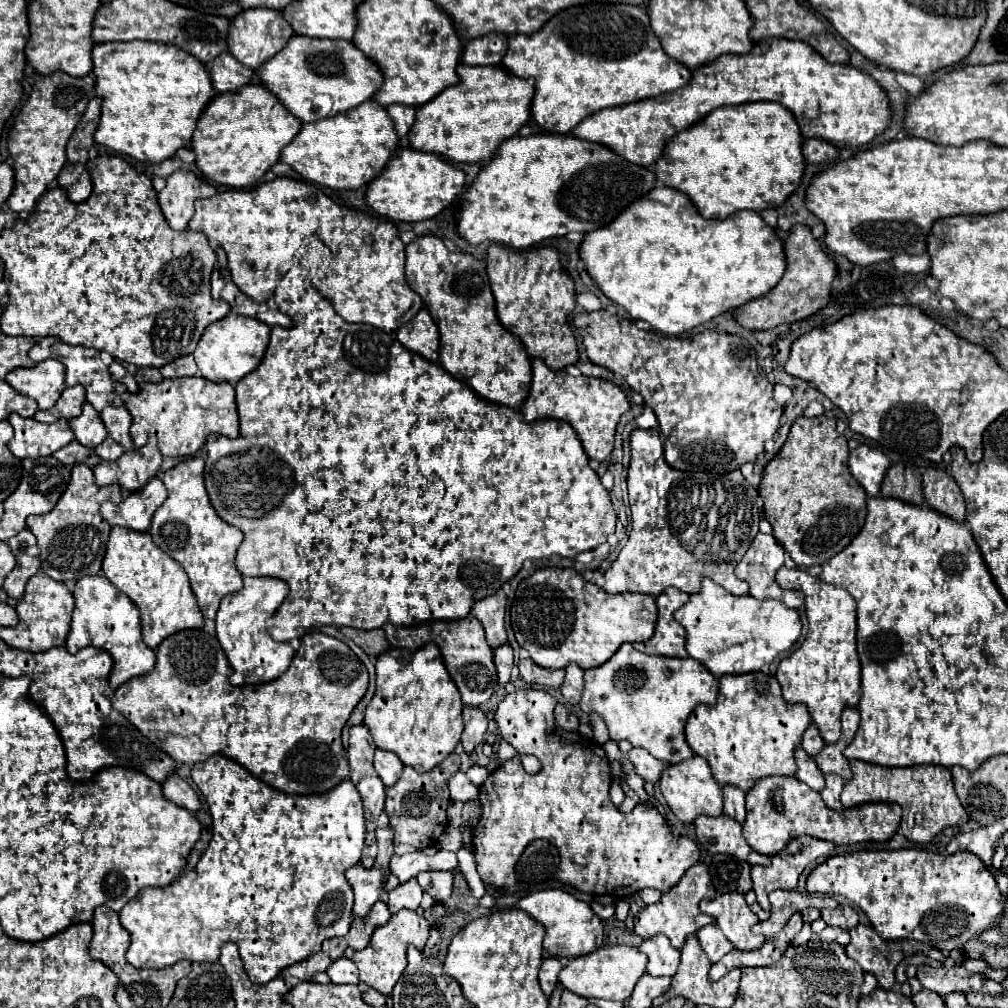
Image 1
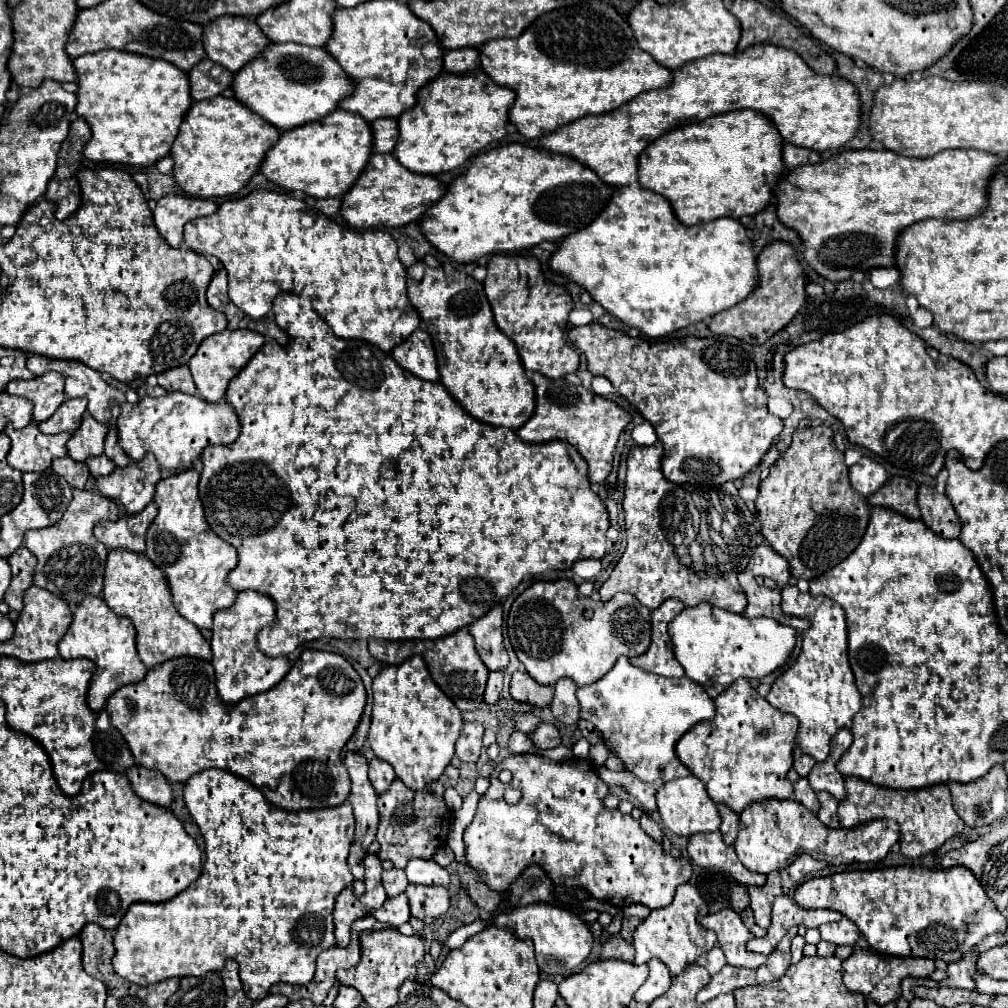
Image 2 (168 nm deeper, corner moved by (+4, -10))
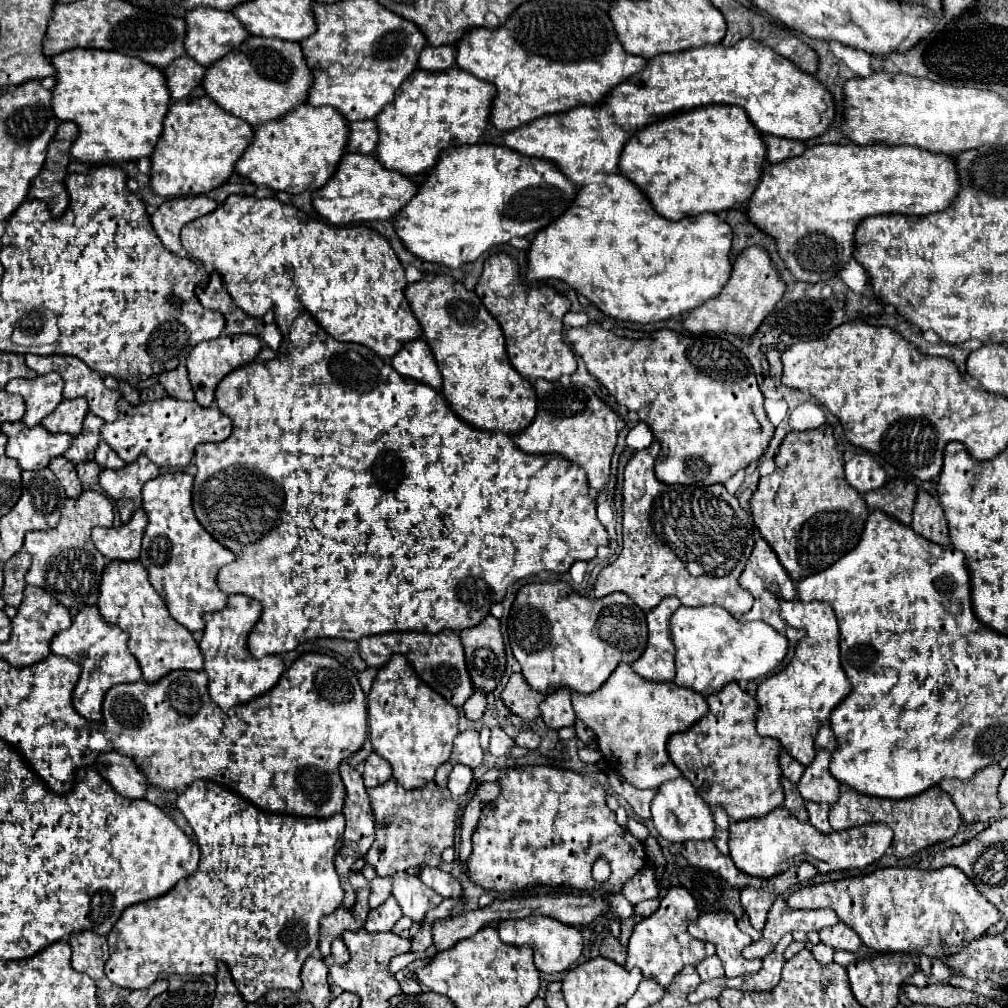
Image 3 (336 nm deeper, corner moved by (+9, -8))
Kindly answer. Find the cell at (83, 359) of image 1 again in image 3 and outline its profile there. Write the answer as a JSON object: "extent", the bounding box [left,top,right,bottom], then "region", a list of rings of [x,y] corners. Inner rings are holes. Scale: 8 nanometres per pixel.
{"extent":[25,354,121,422],"region":[[[27,354],[25,356],[25,362],[29,368],[33,368],[37,374],[49,374],[49,372],[59,372],[61,378],[65,380],[65,390],[63,390],[63,396],[65,398],[79,398],[83,396],[87,402],[89,402],[89,410],[103,418],[105,422],[111,422],[117,418],[119,410],[117,410],[117,400],[121,398],[121,392],[117,390],[109,390],[105,384],[103,384],[103,376],[97,374],[95,370],[87,368],[85,362],[79,362],[79,358],[75,356],[63,356],[63,354],[51,354],[51,356],[37,356],[37,354]]]}

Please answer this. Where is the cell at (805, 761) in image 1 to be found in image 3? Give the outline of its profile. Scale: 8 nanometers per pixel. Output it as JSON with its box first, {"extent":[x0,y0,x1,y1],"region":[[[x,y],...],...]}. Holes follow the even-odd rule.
{"extent":[781,778,807,822],"region":[[[787,778],[781,780],[783,790],[785,790],[785,808],[799,820],[799,822],[807,822],[807,810],[805,810],[805,800],[801,798],[801,794],[797,792],[797,786],[793,782],[789,782]]]}

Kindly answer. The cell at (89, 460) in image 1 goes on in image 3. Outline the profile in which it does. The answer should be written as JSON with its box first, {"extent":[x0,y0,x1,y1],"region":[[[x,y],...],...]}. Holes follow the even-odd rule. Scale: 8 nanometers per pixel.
{"extent":[49,456,83,498],"region":[[[57,456],[49,462],[49,470],[57,476],[57,480],[61,482],[61,486],[65,488],[65,494],[69,498],[79,498],[79,494],[83,492],[83,486],[77,478],[77,470],[75,470],[75,464],[65,460],[63,456]]]}

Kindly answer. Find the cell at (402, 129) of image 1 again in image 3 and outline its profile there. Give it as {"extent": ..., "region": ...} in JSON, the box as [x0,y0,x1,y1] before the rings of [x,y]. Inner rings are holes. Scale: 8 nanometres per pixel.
{"extent":[347,120,377,154],"region":[[[373,120],[349,122],[349,136],[347,136],[347,150],[359,154],[373,154],[377,142],[377,126]]]}

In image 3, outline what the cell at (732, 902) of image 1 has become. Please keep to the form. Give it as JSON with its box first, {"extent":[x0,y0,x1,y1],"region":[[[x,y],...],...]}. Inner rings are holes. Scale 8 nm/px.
{"extent":[689,914,761,978],"region":[[[701,914],[691,926],[689,932],[693,938],[701,942],[711,942],[717,948],[717,956],[721,958],[725,966],[725,976],[727,978],[737,978],[737,976],[749,976],[761,970],[759,960],[747,962],[741,956],[741,950],[749,946],[753,940],[743,934],[737,928],[735,916],[733,914]]]}

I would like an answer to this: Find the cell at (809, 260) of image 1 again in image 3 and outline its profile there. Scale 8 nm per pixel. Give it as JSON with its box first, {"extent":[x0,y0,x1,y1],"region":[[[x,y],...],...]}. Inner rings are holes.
{"extent":[683,246,785,336],"region":[[[761,246],[745,248],[733,258],[731,278],[719,292],[719,296],[689,310],[683,318],[683,328],[691,334],[701,332],[729,332],[737,336],[751,336],[763,322],[763,318],[775,308],[775,302],[783,296],[785,286],[779,274],[773,270],[769,254]]]}

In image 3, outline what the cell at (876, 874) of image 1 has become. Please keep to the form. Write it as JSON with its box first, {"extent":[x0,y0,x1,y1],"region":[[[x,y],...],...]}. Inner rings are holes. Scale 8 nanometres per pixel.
{"extent":[787,866,999,960],"region":[[[955,866],[931,872],[917,868],[883,868],[867,876],[803,887],[787,898],[787,906],[791,910],[831,908],[843,924],[857,932],[867,948],[875,952],[925,952],[925,956],[935,960],[951,954],[963,940],[971,942],[979,938],[999,920],[999,910],[979,896],[973,882]]]}

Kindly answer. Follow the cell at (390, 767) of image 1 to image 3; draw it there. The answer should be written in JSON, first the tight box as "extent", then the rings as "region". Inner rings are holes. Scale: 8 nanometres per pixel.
{"extent":[363,752,391,788],"region":[[[373,752],[365,760],[365,772],[363,772],[365,786],[373,788],[373,786],[379,786],[379,784],[387,782],[389,778],[391,778],[391,764],[385,758],[381,758],[379,754]]]}

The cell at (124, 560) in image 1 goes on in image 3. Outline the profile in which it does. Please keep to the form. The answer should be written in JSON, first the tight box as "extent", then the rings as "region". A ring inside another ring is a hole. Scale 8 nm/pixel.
{"extent":[97,562,203,682],"region":[[[109,562],[103,572],[97,608],[107,624],[119,626],[129,634],[129,650],[137,658],[143,680],[157,682],[173,670],[201,670],[203,654],[185,626],[179,626],[167,612],[165,602],[147,578],[141,562]]]}

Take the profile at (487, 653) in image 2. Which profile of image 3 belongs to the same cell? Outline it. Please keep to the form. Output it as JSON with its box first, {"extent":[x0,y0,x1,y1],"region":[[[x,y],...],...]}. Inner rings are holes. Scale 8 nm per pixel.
{"extent":[459,614,507,694],"region":[[[489,614],[479,626],[463,630],[459,638],[465,648],[465,662],[473,690],[481,690],[483,694],[493,692],[505,674],[507,662],[499,620]]]}

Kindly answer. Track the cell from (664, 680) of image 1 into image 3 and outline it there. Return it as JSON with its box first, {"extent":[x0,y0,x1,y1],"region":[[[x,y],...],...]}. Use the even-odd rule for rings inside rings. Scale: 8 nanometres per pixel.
{"extent":[571,664,707,788],"region":[[[629,664],[619,666],[595,694],[571,692],[571,702],[575,716],[595,732],[609,768],[619,772],[635,788],[657,788],[681,776],[667,754],[667,740],[671,734],[691,728],[707,714],[707,702],[701,694],[673,682],[649,682],[635,674]]]}

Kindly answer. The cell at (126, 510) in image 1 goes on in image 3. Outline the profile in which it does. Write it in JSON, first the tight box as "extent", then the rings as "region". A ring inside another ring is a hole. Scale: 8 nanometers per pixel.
{"extent":[91,508,147,562],"region":[[[139,508],[135,510],[133,518],[127,524],[121,524],[119,528],[111,530],[95,528],[91,540],[107,560],[123,560],[123,562],[137,560],[145,526],[147,526],[147,514],[143,508]]]}

